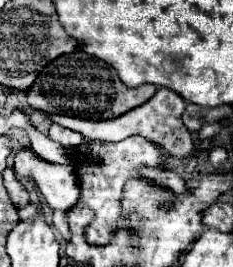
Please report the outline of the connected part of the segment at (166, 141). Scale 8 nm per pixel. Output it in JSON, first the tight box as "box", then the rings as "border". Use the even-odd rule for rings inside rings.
{"box":[49,88,195,158],"border":[[[159,88],[157,94],[153,96],[153,100],[149,100],[147,104],[143,104],[139,108],[129,110],[125,116],[117,116],[111,120],[85,120],[85,118],[75,118],[75,116],[49,116],[49,118],[59,126],[65,126],[69,130],[83,134],[87,140],[119,142],[133,134],[139,134],[139,136],[159,144],[163,150],[167,150],[167,154],[175,156],[175,158],[187,158],[187,156],[195,154],[195,144],[193,144],[191,134],[187,132],[187,128],[181,122],[183,110],[185,110],[185,100],[179,94],[169,92],[169,88]]]}

